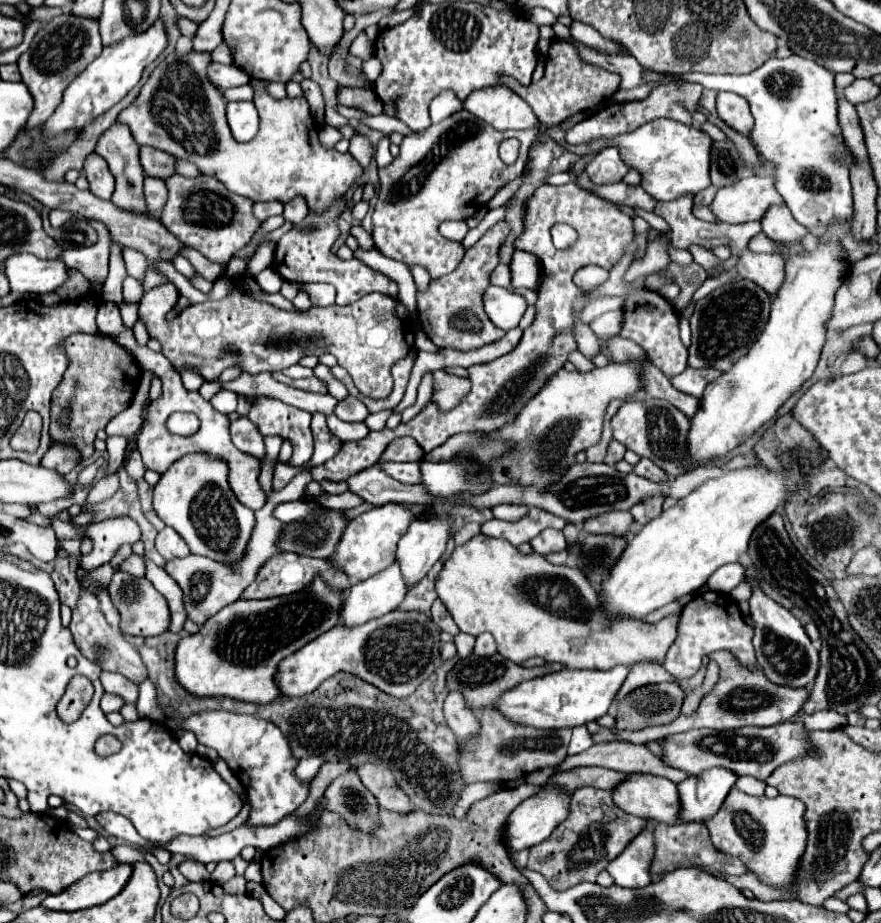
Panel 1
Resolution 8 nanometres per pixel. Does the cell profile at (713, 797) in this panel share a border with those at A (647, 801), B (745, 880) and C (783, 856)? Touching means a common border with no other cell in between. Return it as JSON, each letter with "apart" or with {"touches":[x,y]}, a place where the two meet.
{"A":{"touches":[680,803]},"B":{"touches":[692,821]},"C":{"touches":[721,806]}}

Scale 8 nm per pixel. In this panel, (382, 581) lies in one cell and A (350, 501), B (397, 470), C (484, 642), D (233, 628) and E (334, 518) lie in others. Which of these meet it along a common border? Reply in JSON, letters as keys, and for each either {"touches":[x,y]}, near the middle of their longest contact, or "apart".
{"A":"apart","B":"apart","C":"apart","D":{"touches":[341,607]},"E":"apart"}

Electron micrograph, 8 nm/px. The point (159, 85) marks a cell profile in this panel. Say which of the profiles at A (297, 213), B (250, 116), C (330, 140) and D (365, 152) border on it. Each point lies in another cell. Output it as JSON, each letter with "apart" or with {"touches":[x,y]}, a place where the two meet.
{"A":{"touches":[300,196]},"B":{"touches":[230,129]},"C":{"touches":[321,142]},"D":{"touches":[356,159]}}

